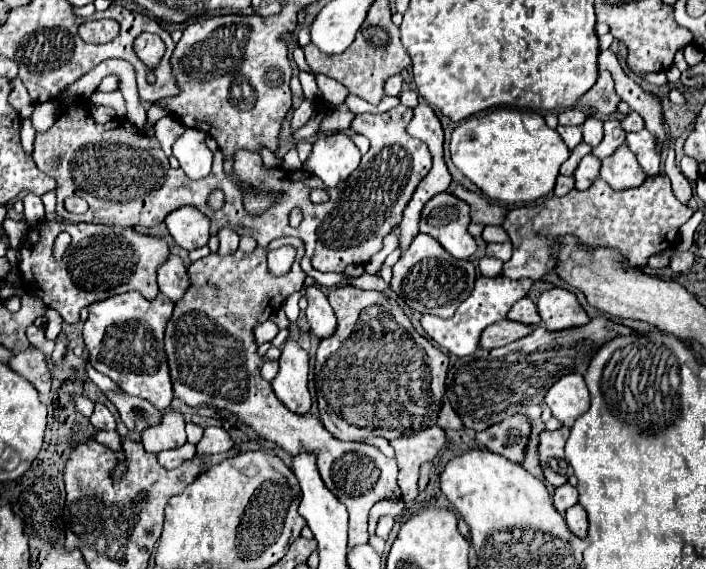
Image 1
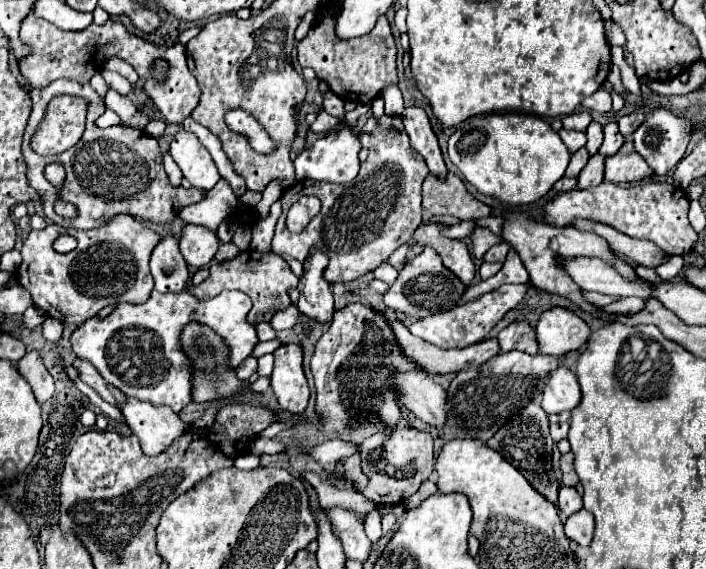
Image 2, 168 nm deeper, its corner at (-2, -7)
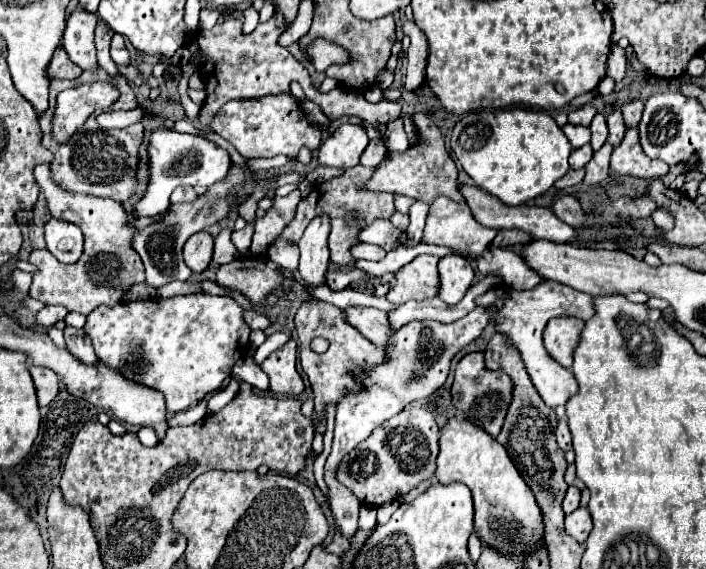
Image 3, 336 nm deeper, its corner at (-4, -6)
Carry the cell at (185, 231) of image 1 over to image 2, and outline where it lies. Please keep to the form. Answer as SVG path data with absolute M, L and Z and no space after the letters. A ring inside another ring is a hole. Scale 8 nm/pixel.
M187 223L183 227L179 237L179 249L187 265L193 265L197 269L209 265L217 247L219 247L219 239L211 229L193 223Z

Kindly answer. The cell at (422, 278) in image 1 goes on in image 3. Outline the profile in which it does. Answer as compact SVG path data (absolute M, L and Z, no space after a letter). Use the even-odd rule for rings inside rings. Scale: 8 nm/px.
M417 256L395 274L395 286L387 292L387 300L401 306L409 300L425 300L437 296L439 272L437 256Z

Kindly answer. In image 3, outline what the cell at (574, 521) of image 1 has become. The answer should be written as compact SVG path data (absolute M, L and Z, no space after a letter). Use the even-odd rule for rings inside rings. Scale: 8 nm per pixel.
M577 508L575 512L565 516L565 530L571 534L577 542L585 542L591 532L591 514L587 508Z

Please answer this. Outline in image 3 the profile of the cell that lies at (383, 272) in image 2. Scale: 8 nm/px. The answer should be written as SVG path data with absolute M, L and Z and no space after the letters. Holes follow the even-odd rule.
M365 242L353 244L351 246L351 254L355 256L355 260L359 260L359 258L363 258L363 260L383 260L385 258L385 250L383 248L373 246L373 244L365 244Z

